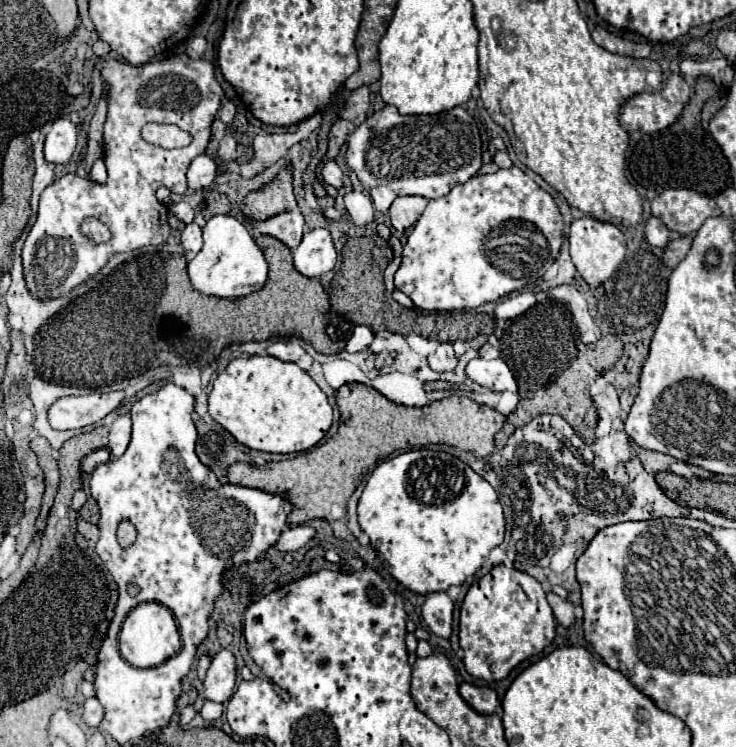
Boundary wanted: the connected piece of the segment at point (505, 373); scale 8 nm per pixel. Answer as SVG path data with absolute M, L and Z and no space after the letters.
M471 359L465 373L471 381L491 391L517 391L515 377L503 359Z

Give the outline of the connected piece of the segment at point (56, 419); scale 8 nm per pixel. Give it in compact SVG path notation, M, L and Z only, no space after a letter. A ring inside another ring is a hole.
M89 393L59 397L47 411L47 421L53 429L81 429L101 421L119 407L125 393Z

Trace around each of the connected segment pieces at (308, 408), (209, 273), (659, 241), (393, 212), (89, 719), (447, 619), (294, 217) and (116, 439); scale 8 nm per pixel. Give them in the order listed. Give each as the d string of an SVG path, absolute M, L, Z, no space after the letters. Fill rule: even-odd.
M251 355L233 359L221 371L209 393L209 415L227 429L241 445L267 453L301 453L317 445L333 421L333 409L325 393L297 363L279 361L269 355Z
M215 215L203 227L203 249L189 261L189 279L193 287L205 295L215 297L245 297L255 291L261 291L267 283L269 265L263 251L249 235L245 225L231 215Z
M649 217L643 225L643 235L649 245L653 247L665 247L669 243L669 229L665 229L663 221L657 217Z
M397 197L389 209L391 225L397 231L405 231L417 223L417 219L423 215L427 207L425 197Z
M91 697L91 699L85 701L81 717L83 717L85 725L89 725L89 727L97 727L99 725L99 721L103 717L103 709L101 709L101 705L99 705L99 701L95 697Z
M446 592L429 593L421 607L421 615L429 625L431 633L449 637L452 633L453 601Z
M283 211L279 215L265 219L265 221L255 221L255 229L259 233L277 237L291 249L295 249L301 243L303 225L305 225L303 215L299 211Z
M121 415L117 417L117 421L111 425L109 431L109 449L113 457L121 457L129 445L131 439L131 417L129 415Z

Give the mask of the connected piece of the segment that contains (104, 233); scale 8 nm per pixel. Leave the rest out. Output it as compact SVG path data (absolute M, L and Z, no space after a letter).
M87 217L81 225L81 231L87 239L91 239L93 243L107 243L111 239L111 231L107 229L105 223L101 223L99 219L93 219L93 217Z

